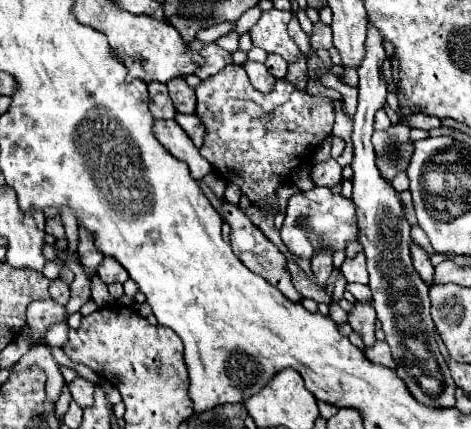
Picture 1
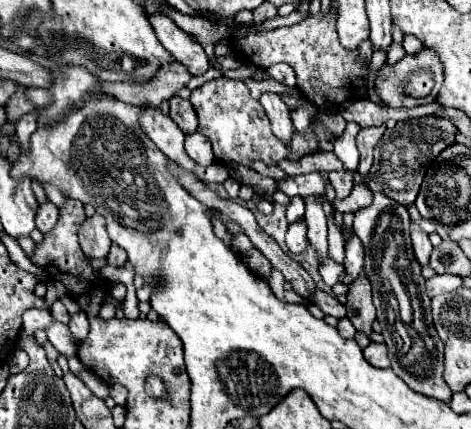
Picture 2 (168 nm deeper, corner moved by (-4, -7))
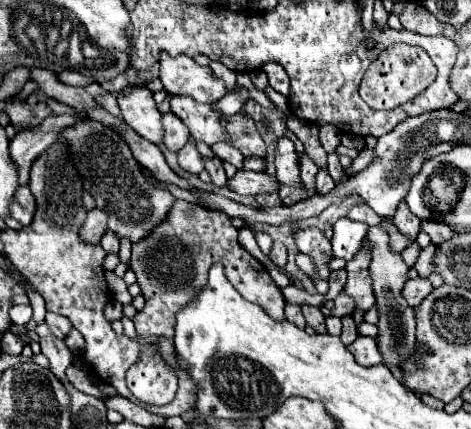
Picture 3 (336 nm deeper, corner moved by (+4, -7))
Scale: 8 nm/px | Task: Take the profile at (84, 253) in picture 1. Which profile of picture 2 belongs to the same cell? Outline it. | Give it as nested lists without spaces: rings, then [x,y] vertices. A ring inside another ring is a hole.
[[[98,213],[88,217],[80,227],[80,247],[90,259],[104,259],[110,251],[110,237],[106,231],[106,219]]]

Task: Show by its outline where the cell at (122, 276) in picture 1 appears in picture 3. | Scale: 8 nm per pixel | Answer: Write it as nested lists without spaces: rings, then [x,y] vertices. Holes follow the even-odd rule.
[[[106,231],[104,233],[104,237],[102,237],[102,249],[106,251],[106,253],[118,253],[118,245],[120,245],[120,241],[118,241],[118,237],[112,233],[112,231]]]

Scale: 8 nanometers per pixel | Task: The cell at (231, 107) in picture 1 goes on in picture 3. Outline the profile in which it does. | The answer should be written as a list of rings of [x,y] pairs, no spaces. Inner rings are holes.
[[[172,97],[170,101],[172,113],[176,113],[184,125],[190,129],[190,135],[196,141],[202,141],[206,145],[214,145],[214,143],[228,143],[236,149],[242,151],[244,157],[266,157],[268,149],[266,143],[262,139],[262,131],[258,127],[258,123],[248,115],[248,113],[236,113],[236,115],[224,115],[222,111],[216,109],[216,103],[196,103],[192,97]]]

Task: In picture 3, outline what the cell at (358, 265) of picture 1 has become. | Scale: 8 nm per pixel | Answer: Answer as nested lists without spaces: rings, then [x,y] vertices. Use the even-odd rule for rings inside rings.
[[[338,219],[334,223],[334,237],[332,237],[332,251],[334,257],[344,261],[352,261],[356,251],[360,251],[368,225],[356,223],[350,219]]]

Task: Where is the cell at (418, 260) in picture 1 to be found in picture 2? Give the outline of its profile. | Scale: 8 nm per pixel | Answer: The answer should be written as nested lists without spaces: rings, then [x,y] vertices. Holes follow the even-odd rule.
[[[410,223],[410,237],[412,237],[412,247],[414,247],[418,263],[426,267],[432,253],[432,243],[428,239],[428,233],[424,233],[416,223]]]

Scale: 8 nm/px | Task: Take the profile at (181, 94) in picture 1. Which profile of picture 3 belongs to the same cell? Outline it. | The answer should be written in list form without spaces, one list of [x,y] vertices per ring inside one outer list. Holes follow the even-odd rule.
[[[172,111],[162,115],[162,125],[164,125],[164,143],[170,151],[180,151],[180,147],[186,145],[190,131],[188,127],[184,127],[182,119],[178,115],[174,115]]]

